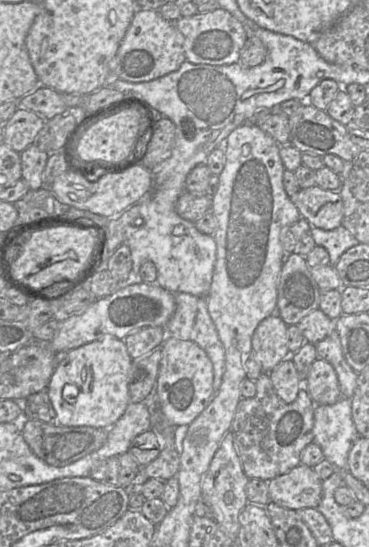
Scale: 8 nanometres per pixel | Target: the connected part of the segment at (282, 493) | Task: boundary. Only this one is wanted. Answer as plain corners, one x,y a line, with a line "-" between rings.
299,464
268,481
270,501
293,510
316,508
322,498
322,481
312,467

